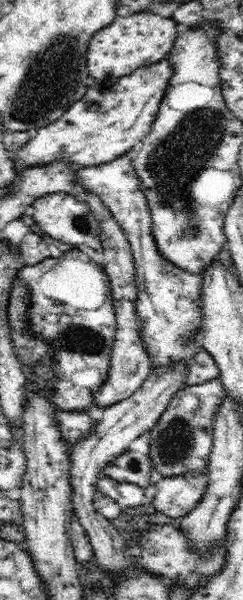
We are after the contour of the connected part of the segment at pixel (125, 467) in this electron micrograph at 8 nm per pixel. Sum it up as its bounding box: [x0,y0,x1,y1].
[102,450,154,489]

